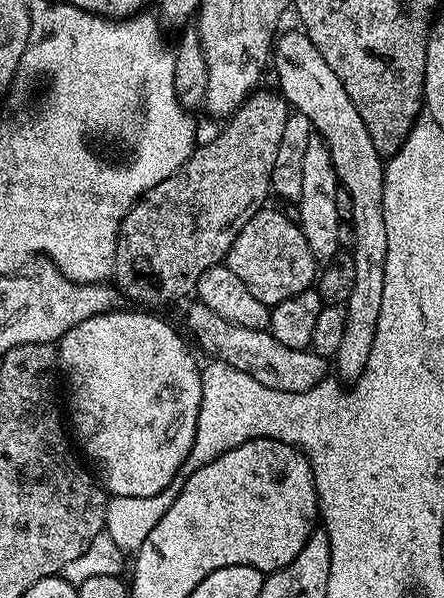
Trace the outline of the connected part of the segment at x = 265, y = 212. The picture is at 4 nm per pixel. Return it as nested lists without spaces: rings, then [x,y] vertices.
[[[265,207],[243,225],[230,247],[226,264],[257,299],[269,307],[282,303],[302,291],[313,288],[318,263],[302,235],[299,224],[284,213]]]

